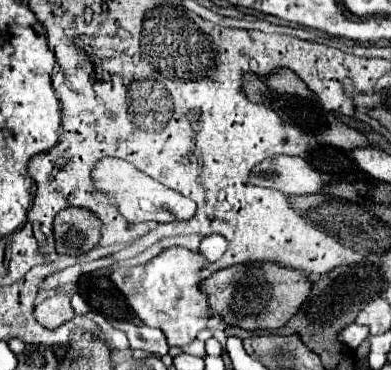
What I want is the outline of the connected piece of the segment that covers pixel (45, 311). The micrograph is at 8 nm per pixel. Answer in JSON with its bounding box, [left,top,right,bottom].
[34,292,74,328]

